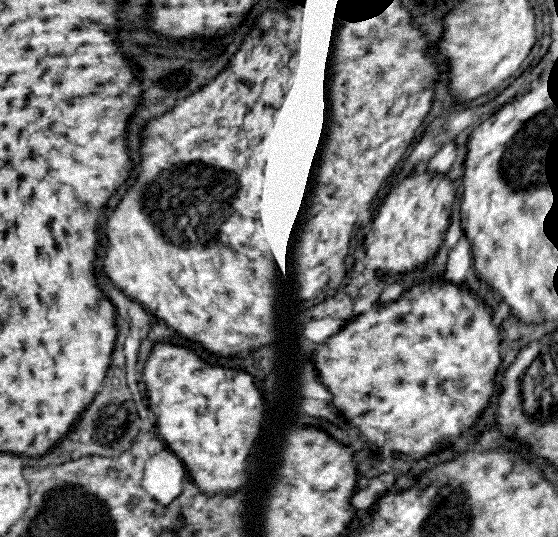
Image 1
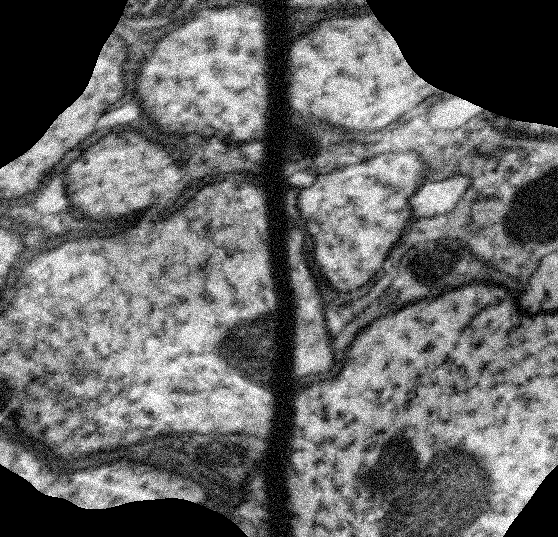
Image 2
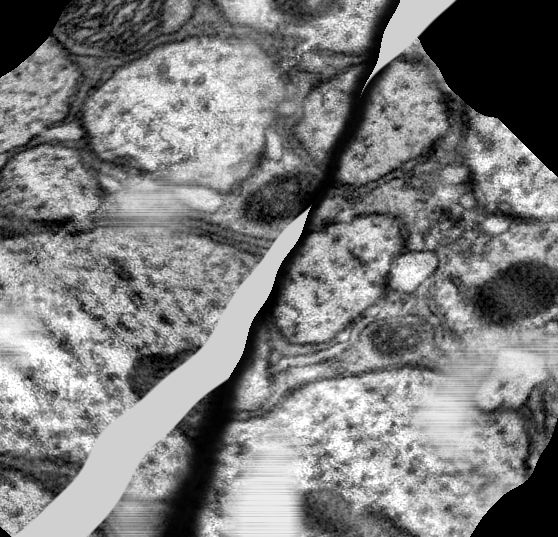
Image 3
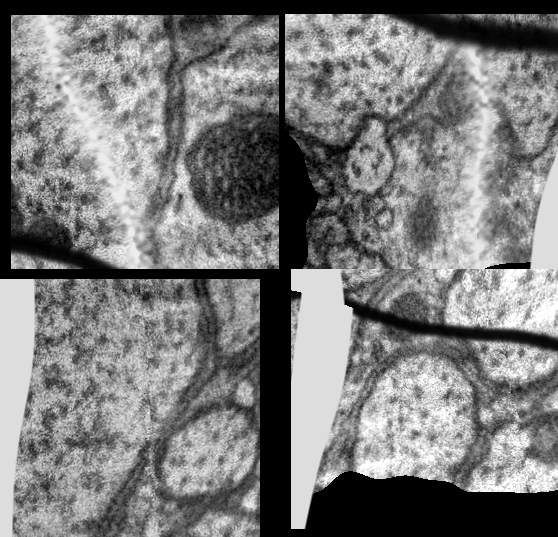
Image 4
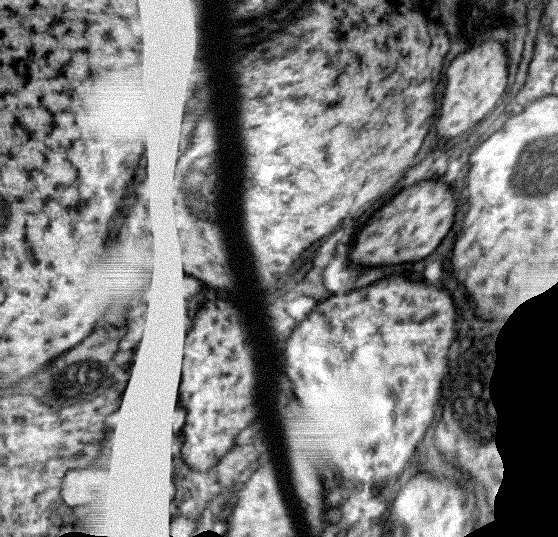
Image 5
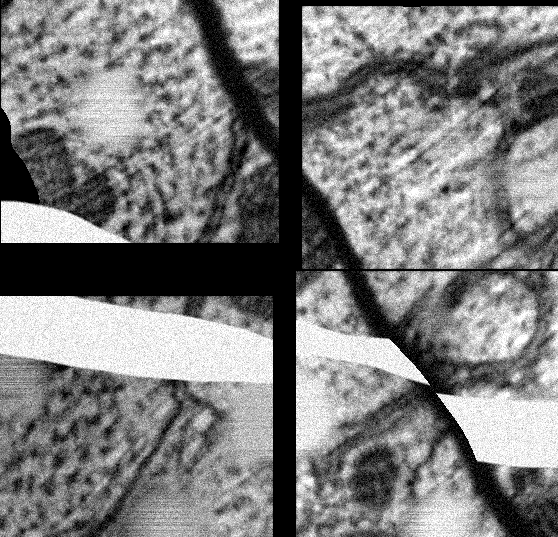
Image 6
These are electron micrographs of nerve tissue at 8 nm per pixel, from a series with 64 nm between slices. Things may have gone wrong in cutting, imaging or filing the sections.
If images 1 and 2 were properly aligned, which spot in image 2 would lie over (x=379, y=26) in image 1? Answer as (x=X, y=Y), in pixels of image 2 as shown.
(x=2, y=357)

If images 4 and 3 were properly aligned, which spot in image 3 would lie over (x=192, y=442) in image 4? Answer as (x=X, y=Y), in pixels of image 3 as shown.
(x=44, y=197)

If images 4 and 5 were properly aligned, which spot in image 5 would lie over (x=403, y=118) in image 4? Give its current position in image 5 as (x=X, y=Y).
(x=7, y=388)

